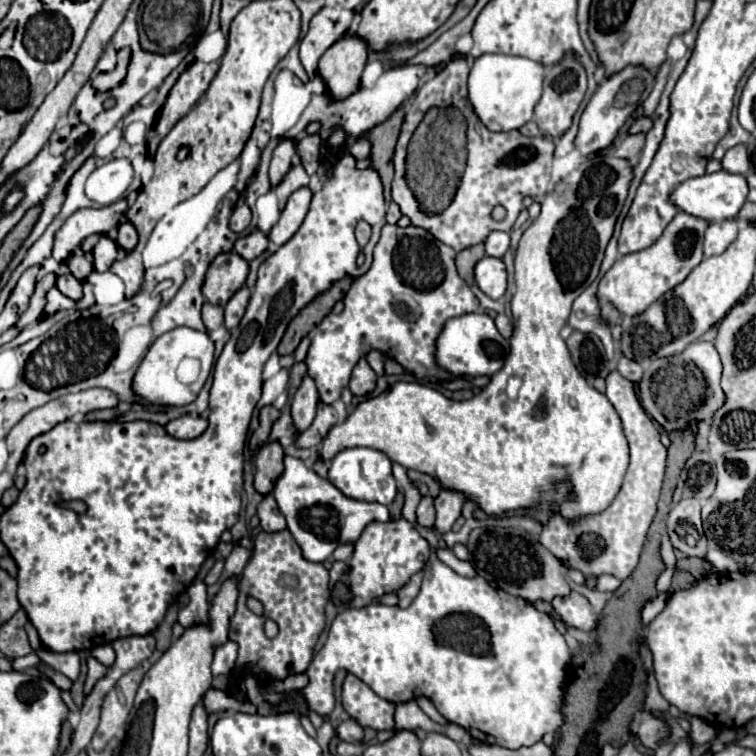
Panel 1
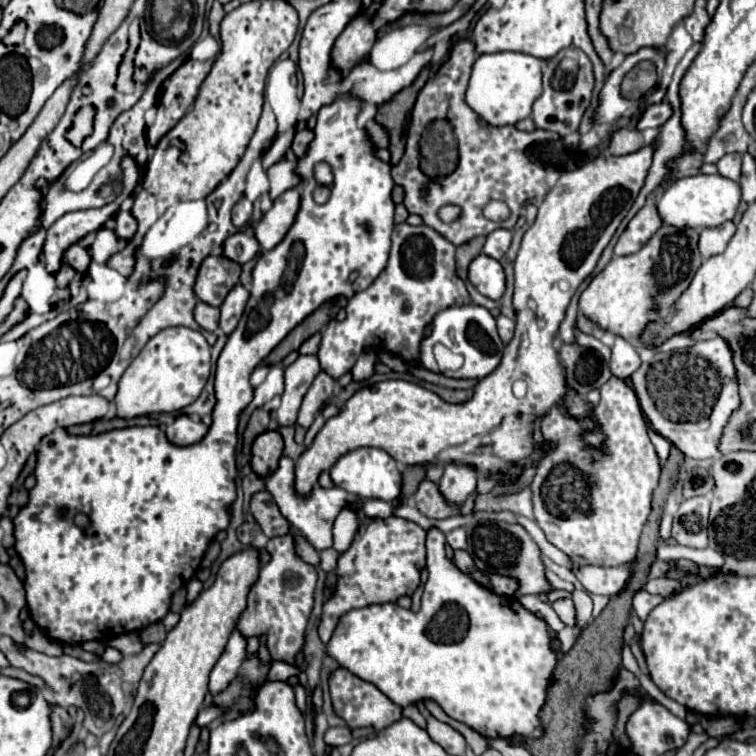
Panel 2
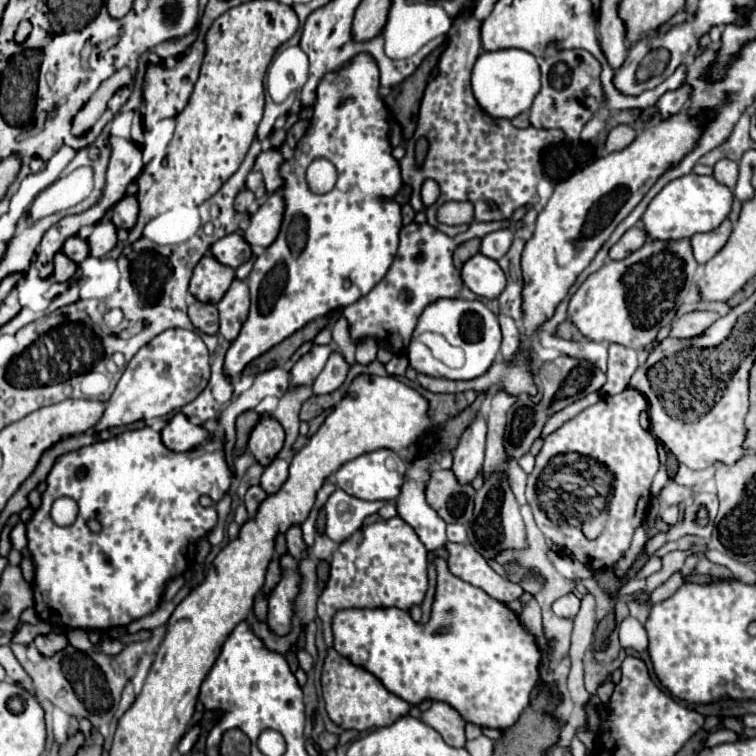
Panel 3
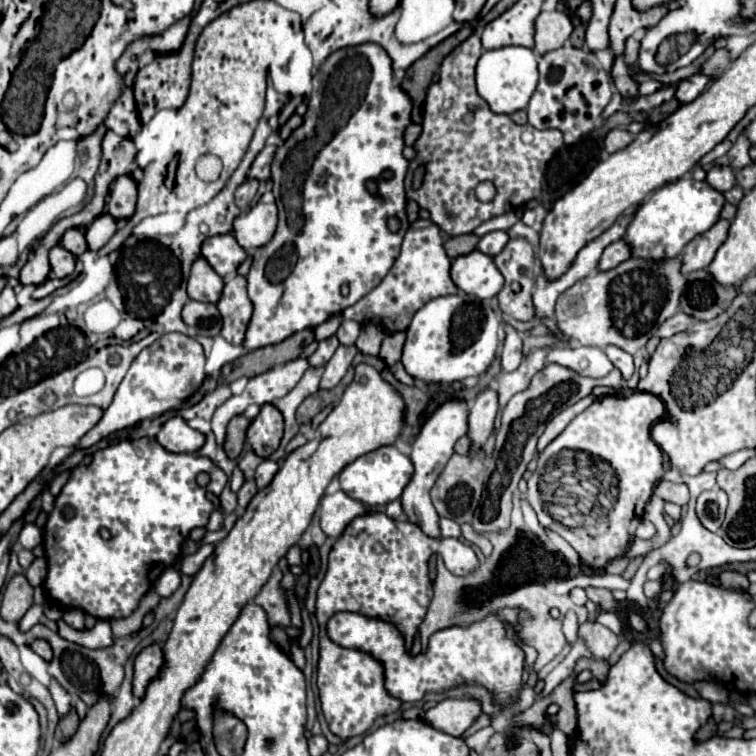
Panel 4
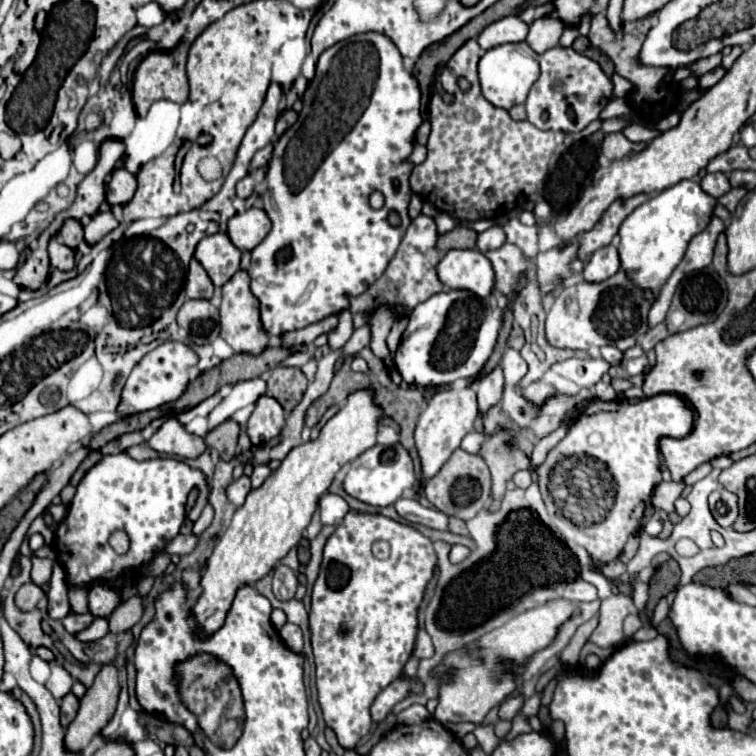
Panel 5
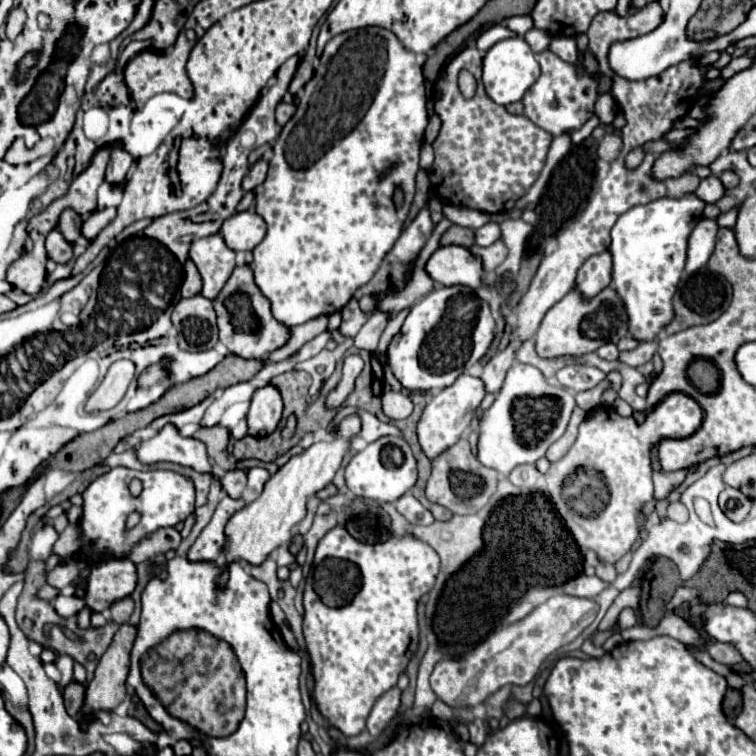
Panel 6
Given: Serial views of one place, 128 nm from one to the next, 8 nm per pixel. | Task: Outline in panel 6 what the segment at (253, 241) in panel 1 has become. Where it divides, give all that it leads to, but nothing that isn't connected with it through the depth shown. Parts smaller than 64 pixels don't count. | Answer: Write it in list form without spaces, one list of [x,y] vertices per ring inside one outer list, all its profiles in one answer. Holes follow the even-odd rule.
[[[212,234],[192,242],[190,260],[202,274],[202,296],[206,296],[208,300],[214,300],[218,296],[236,266],[234,258],[236,254],[226,246],[222,234]]]

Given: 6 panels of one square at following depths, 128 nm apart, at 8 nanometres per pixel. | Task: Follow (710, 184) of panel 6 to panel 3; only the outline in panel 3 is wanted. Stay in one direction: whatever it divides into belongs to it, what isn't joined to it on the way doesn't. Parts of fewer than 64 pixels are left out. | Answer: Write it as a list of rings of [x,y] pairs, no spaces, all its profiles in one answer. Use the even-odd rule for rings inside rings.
[[[722,158],[714,166],[714,178],[720,180],[722,184],[726,184],[728,188],[734,188],[736,186],[736,180],[738,180],[738,164],[734,160]]]

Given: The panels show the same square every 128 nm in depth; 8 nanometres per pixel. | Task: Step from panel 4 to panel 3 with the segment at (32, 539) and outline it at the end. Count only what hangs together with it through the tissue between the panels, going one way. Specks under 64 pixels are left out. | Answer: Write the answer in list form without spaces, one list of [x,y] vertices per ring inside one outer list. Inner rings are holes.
[[[18,522],[14,528],[12,528],[12,532],[10,532],[10,542],[12,542],[12,548],[16,548],[16,550],[24,550],[26,548],[26,536],[24,536],[24,532],[26,532],[26,526],[24,526],[24,522]]]

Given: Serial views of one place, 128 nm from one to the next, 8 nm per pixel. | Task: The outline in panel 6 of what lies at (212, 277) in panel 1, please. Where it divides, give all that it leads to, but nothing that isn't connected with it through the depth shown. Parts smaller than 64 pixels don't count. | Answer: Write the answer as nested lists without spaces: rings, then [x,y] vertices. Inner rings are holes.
[[[192,260],[186,262],[184,270],[186,270],[186,278],[182,284],[182,298],[192,298],[192,296],[200,294],[200,290],[202,290],[202,276]]]

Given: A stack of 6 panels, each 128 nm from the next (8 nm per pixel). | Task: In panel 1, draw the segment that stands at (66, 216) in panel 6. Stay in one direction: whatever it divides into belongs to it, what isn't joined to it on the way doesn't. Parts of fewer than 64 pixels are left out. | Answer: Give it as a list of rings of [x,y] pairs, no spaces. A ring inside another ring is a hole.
[[[76,252],[74,256],[70,256],[68,268],[70,268],[72,276],[74,276],[76,280],[80,280],[80,282],[84,282],[84,280],[90,276],[90,272],[94,270],[90,256],[86,256],[86,254],[82,254],[82,252]]]

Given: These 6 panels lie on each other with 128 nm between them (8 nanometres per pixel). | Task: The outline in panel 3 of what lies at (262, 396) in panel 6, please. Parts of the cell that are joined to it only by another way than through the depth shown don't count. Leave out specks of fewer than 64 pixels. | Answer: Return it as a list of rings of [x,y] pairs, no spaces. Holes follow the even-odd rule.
[[[262,418],[260,424],[252,430],[247,449],[254,454],[256,462],[262,466],[268,466],[284,444],[284,428],[274,418]]]

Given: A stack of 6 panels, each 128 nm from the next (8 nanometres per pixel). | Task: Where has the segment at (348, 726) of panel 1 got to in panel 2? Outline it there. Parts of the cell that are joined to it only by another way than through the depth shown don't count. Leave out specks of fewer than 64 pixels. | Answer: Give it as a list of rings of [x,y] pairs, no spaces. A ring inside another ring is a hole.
[[[348,726],[328,728],[324,740],[326,740],[326,744],[330,744],[330,746],[342,746],[342,744],[348,744],[348,742],[352,740],[352,730],[350,730]]]

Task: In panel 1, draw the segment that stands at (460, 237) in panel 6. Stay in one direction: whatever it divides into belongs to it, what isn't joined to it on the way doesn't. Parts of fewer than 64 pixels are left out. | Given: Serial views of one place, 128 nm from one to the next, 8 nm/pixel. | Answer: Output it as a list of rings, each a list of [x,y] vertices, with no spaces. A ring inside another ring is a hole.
[[[476,244],[472,248],[466,248],[462,252],[458,252],[456,256],[456,268],[458,274],[462,276],[462,280],[472,286],[474,284],[474,266],[478,264],[478,260],[482,260],[486,256],[484,252],[484,244]]]

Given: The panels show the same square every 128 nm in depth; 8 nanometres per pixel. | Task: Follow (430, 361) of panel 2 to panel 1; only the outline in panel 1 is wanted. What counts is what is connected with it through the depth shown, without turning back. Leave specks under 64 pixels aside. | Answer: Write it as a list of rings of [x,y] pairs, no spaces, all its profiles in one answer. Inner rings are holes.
[[[472,312],[446,322],[438,338],[436,360],[442,368],[456,376],[492,376],[504,366],[508,352],[510,344],[506,338],[500,336],[500,332],[494,326],[494,320],[488,314]]]

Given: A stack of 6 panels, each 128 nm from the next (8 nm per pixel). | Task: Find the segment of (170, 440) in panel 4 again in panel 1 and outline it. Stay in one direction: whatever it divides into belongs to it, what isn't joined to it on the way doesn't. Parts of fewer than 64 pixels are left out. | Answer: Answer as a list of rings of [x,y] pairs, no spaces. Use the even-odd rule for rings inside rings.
[[[184,414],[176,420],[170,420],[166,424],[166,430],[170,436],[174,438],[182,438],[182,440],[190,440],[190,438],[198,438],[204,430],[208,428],[208,420],[202,416],[190,416]]]

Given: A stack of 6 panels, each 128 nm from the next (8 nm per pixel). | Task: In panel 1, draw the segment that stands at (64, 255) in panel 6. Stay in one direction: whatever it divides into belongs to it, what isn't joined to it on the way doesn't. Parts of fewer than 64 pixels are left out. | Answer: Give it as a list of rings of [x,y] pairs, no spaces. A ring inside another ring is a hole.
[[[70,272],[58,276],[58,280],[56,280],[56,288],[58,288],[64,296],[72,298],[74,302],[78,302],[78,300],[82,298],[82,284],[80,284]]]

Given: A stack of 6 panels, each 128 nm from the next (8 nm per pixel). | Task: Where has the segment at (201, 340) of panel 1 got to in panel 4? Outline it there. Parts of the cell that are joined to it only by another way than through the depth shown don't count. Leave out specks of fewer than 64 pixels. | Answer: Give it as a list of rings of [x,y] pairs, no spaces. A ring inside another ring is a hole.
[[[180,332],[164,334],[134,358],[130,370],[126,372],[124,380],[120,382],[114,394],[112,404],[104,410],[104,416],[100,418],[100,422],[80,440],[78,448],[88,448],[116,430],[134,426],[136,422],[142,422],[142,420],[152,420],[164,414],[166,410],[178,408],[188,396],[200,390],[206,378],[204,364],[206,364],[204,350],[198,340]]]

